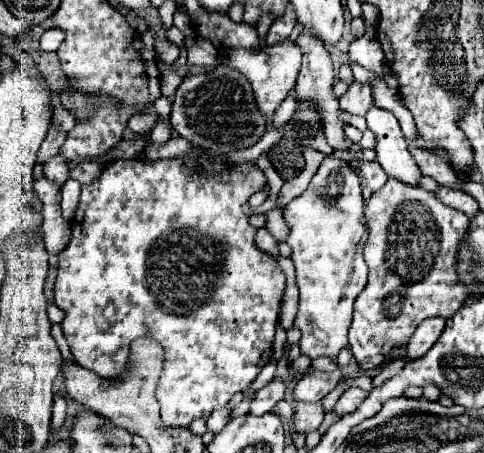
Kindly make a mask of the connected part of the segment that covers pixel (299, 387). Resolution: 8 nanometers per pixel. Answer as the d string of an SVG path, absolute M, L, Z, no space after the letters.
M336 369L334 373L318 373L318 371L306 373L294 385L292 391L294 403L318 403L326 393L330 393L336 387L340 375L342 375L340 369Z

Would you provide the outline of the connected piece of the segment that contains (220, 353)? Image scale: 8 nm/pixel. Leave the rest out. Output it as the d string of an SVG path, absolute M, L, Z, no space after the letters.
M184 155L178 159L158 159L158 161L144 161L144 159L116 159L108 163L102 175L92 181L90 185L82 185L80 203L76 215L72 219L72 237L68 247L58 255L58 275L54 281L54 303L64 311L64 337L70 345L70 351L86 369L100 373L104 377L118 375L128 361L128 347L136 337L142 337L150 331L166 349L166 363L164 371L156 389L156 399L160 403L160 419L170 427L188 427L194 419L208 419L214 407L224 407L230 397L238 391L244 391L248 383L256 379L260 369L268 363L268 353L274 341L274 329L280 313L282 293L286 289L286 277L278 267L276 259L254 243L254 227L248 223L248 213L244 213L242 205L256 193L262 185L266 185L264 173L254 163L226 163L220 157L206 159L206 157L192 157Z

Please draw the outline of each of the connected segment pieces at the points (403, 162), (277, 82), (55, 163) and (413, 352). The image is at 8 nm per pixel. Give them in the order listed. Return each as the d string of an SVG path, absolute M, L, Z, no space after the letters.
M372 105L368 109L366 121L368 129L376 135L376 161L386 171L386 175L418 185L422 173L406 147L398 119L390 111Z
M282 41L272 47L262 47L260 51L246 51L246 49L236 49L232 53L226 53L226 63L234 69L238 69L252 85L254 99L258 105L260 115L264 115L268 121L276 115L276 109L282 105L290 89L296 85L298 69L300 69L300 49L296 49L296 43Z
M60 155L48 159L44 163L44 175L46 175L46 179L52 179L52 183L56 183L56 185L64 185L64 181L70 177L68 175L70 169L68 169L66 163L68 161L64 157L60 157Z
M430 317L430 319L422 321L406 345L408 359L420 359L422 355L426 355L428 349L438 341L438 337L444 329L444 323L446 321L442 317Z

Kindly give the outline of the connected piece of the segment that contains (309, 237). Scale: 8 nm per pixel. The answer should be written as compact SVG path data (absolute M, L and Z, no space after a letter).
M326 157L318 167L316 175L312 177L308 189L296 199L292 199L282 211L284 211L284 221L290 227L290 235L286 237L286 243L292 249L290 259L296 265L296 285L300 289L300 307L294 319L294 327L298 327L302 333L298 341L300 353L310 359L318 359L318 357L334 359L338 357L340 349L348 345L348 327L352 323L354 301L358 293L364 289L366 275L368 275L368 267L362 257L362 245L368 235L368 225L364 217L360 179L350 167L350 163L342 159Z

